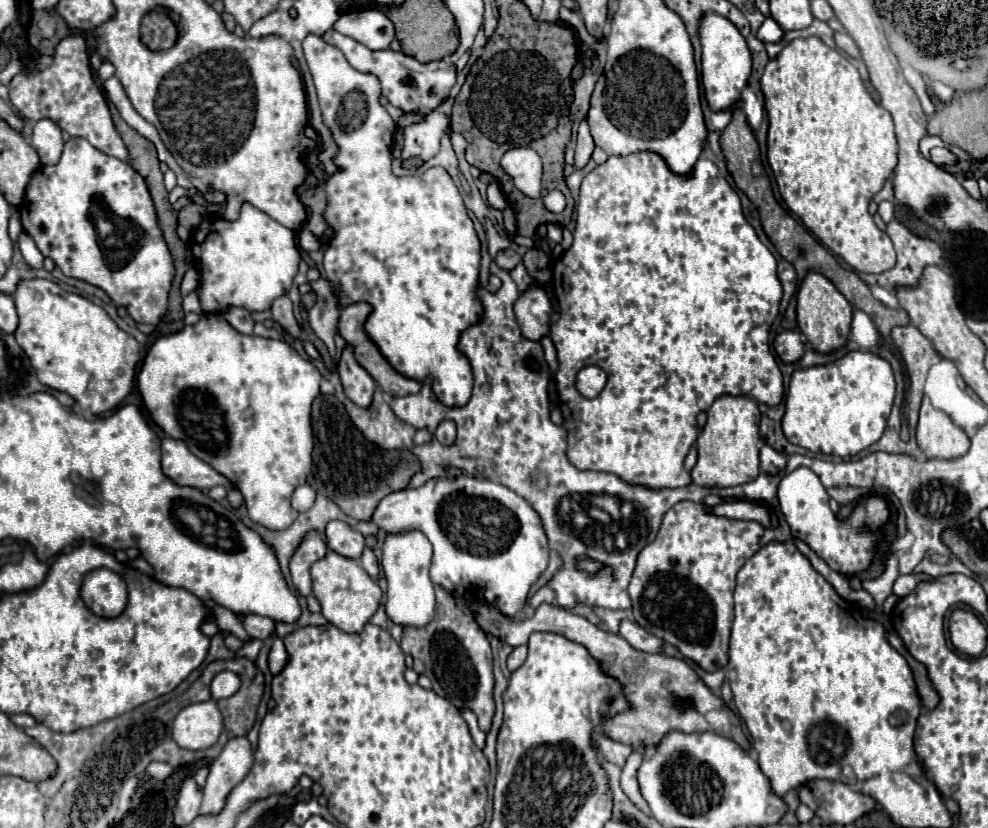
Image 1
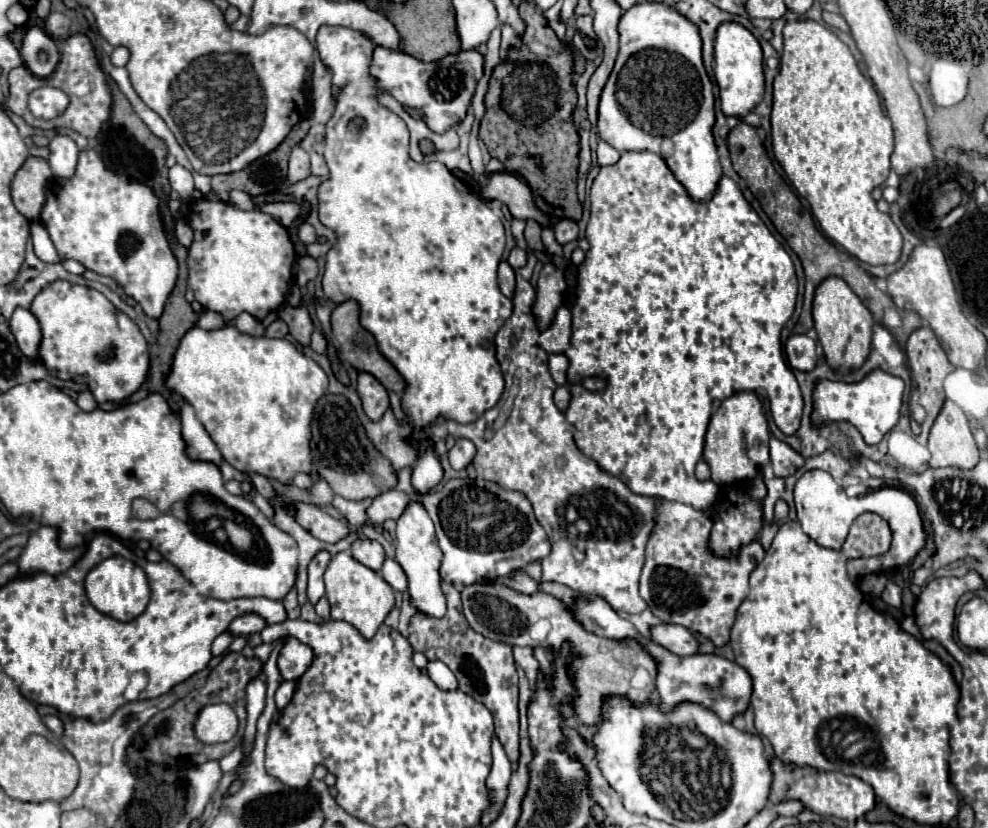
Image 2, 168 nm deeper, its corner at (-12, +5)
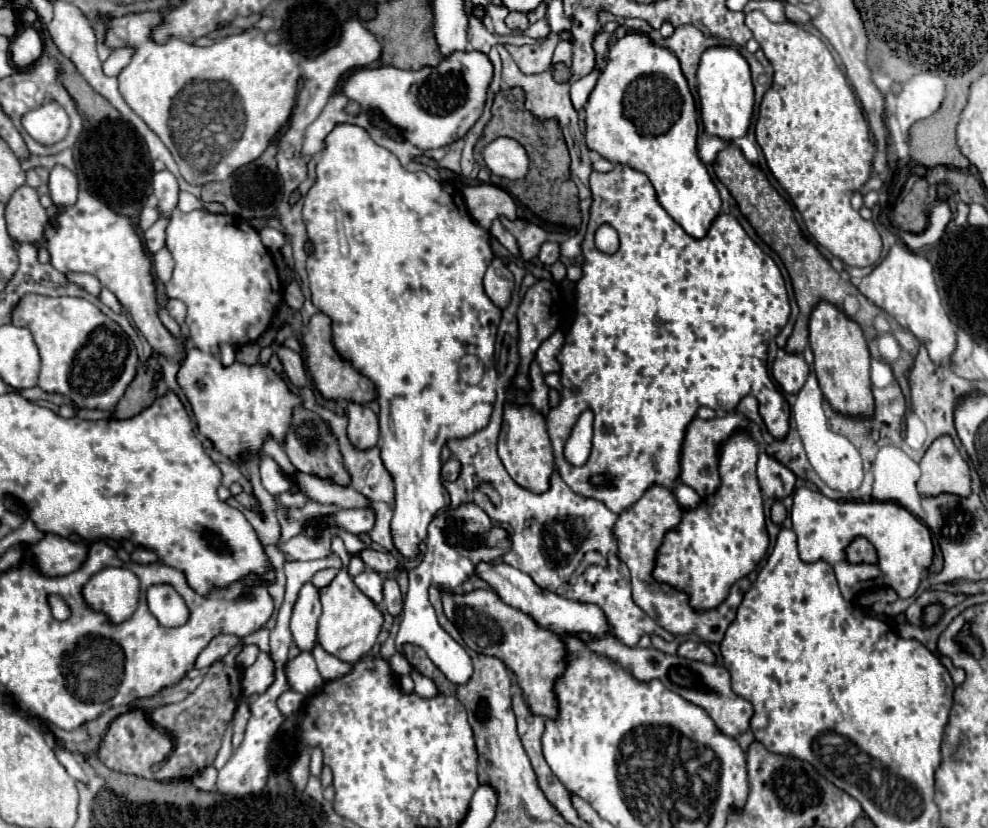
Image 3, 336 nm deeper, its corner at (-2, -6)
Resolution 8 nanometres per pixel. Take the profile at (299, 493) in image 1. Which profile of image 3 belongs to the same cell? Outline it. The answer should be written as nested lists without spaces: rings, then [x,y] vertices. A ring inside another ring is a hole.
[[[262,457],[260,459],[260,477],[262,477],[262,485],[270,495],[282,495],[290,489],[290,481],[282,475],[278,463],[272,457]]]

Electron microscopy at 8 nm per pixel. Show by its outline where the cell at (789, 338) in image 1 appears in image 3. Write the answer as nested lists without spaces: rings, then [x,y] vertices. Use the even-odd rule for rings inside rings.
[[[786,353],[780,359],[776,359],[772,365],[772,377],[776,379],[778,387],[784,393],[792,393],[792,395],[796,395],[804,387],[808,373],[810,373],[810,367],[806,365],[802,355]]]

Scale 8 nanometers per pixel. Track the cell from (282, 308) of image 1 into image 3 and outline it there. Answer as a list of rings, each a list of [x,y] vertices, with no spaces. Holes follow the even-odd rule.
[[[280,347],[278,349],[278,359],[280,359],[282,367],[284,367],[284,373],[288,375],[288,379],[296,387],[304,387],[308,383],[306,369],[304,369],[304,361],[302,361],[302,357],[296,351],[286,349],[286,347]]]

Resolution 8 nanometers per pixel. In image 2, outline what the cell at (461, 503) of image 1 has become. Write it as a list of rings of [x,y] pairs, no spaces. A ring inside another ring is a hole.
[[[470,478],[448,480],[440,490],[430,490],[426,494],[388,490],[374,498],[368,508],[368,518],[374,524],[398,520],[410,502],[422,504],[436,526],[436,536],[444,552],[440,576],[450,584],[474,584],[484,582],[486,578],[512,578],[512,572],[522,570],[532,562],[540,562],[550,554],[548,536],[536,520],[530,500],[518,490],[504,490],[494,482]]]

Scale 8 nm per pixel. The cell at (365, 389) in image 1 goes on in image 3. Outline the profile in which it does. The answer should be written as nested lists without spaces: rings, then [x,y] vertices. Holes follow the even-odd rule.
[[[350,403],[346,417],[348,417],[348,439],[356,449],[364,451],[378,443],[378,417],[372,409],[358,403]]]

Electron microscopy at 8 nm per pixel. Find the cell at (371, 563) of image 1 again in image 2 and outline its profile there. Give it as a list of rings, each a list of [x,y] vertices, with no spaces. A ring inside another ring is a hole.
[[[386,558],[384,564],[382,564],[382,570],[380,570],[380,576],[394,588],[394,590],[400,590],[404,592],[406,590],[406,574],[404,570],[400,568],[400,564],[392,558]]]

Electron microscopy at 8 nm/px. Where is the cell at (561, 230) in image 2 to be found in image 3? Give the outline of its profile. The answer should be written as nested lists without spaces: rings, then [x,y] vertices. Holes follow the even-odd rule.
[[[544,243],[542,245],[542,249],[540,249],[540,253],[538,253],[538,259],[542,261],[542,263],[546,263],[546,265],[550,265],[550,263],[554,263],[554,261],[558,261],[558,243]]]

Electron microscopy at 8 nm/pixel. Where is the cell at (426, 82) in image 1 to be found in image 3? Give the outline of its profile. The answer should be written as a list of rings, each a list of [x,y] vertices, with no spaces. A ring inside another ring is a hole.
[[[454,51],[436,67],[422,67],[418,71],[402,71],[390,65],[376,69],[362,67],[346,77],[342,93],[360,103],[360,109],[366,113],[382,113],[382,117],[418,149],[438,149],[462,139],[480,119],[492,75],[494,67],[486,53]]]

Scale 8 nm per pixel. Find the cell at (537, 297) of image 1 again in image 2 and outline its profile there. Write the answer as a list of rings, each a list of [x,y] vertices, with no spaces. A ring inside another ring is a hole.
[[[560,306],[546,330],[540,332],[540,346],[552,354],[552,352],[564,352],[570,344],[570,310],[566,306]]]

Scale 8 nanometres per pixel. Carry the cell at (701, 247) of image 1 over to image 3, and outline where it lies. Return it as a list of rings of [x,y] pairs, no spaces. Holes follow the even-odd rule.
[[[616,165],[612,171],[608,173],[598,173],[594,171],[590,175],[590,189],[592,189],[592,207],[590,207],[590,223],[588,223],[588,231],[582,243],[582,255],[586,257],[586,263],[582,265],[582,279],[576,285],[576,307],[578,307],[578,315],[576,321],[572,323],[568,335],[566,335],[566,343],[558,355],[558,361],[562,365],[560,371],[560,381],[562,381],[562,397],[558,407],[552,407],[550,413],[546,415],[548,421],[548,435],[552,441],[552,449],[554,449],[554,457],[556,457],[556,469],[560,473],[560,477],[564,479],[564,483],[578,495],[582,497],[590,497],[596,501],[602,501],[610,511],[614,513],[622,513],[624,509],[628,509],[630,505],[634,505],[644,491],[658,483],[670,489],[676,489],[678,483],[678,473],[680,473],[680,449],[682,449],[682,439],[684,439],[684,431],[688,427],[688,423],[694,419],[698,407],[706,405],[710,409],[724,409],[724,411],[732,411],[736,409],[738,401],[744,395],[754,393],[754,397],[760,401],[760,415],[768,427],[768,431],[774,431],[774,435],[786,435],[786,427],[788,427],[788,419],[790,419],[790,407],[784,399],[784,395],[776,389],[776,385],[772,383],[768,369],[766,369],[766,353],[768,353],[768,343],[770,339],[774,339],[782,327],[788,323],[790,317],[790,305],[788,305],[788,295],[786,295],[786,287],[784,287],[784,279],[780,275],[780,269],[776,267],[776,263],[746,235],[746,231],[740,227],[740,223],[732,217],[732,215],[718,215],[718,219],[712,223],[708,235],[704,239],[694,239],[690,235],[686,235],[686,231],[682,231],[682,227],[666,213],[666,209],[658,203],[656,195],[654,195],[654,187],[652,183],[646,179],[646,175],[642,175],[640,171],[634,171],[632,167],[626,165]],[[600,225],[612,225],[618,235],[620,235],[620,249],[614,255],[604,255],[596,249],[594,245],[594,231]],[[592,407],[594,411],[594,439],[592,439],[592,453],[588,457],[588,461],[582,467],[574,467],[570,465],[564,457],[562,457],[562,449],[564,443],[568,439],[568,433],[572,431],[574,423],[578,421],[578,415]],[[598,473],[610,473],[616,477],[616,485],[614,489],[598,489],[590,483],[590,475],[598,475]]]

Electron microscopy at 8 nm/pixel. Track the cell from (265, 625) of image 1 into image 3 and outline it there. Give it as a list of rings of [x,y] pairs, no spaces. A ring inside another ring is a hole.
[[[218,635],[218,637],[214,637],[208,643],[208,647],[194,661],[194,669],[206,669],[214,661],[220,661],[236,643],[238,643],[238,637],[236,635]]]

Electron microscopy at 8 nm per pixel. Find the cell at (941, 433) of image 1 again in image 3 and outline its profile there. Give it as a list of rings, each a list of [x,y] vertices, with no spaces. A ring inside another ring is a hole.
[[[948,435],[936,439],[920,461],[922,477],[918,481],[918,493],[926,497],[938,497],[942,493],[968,497],[970,495],[970,469],[960,457],[956,445]]]

